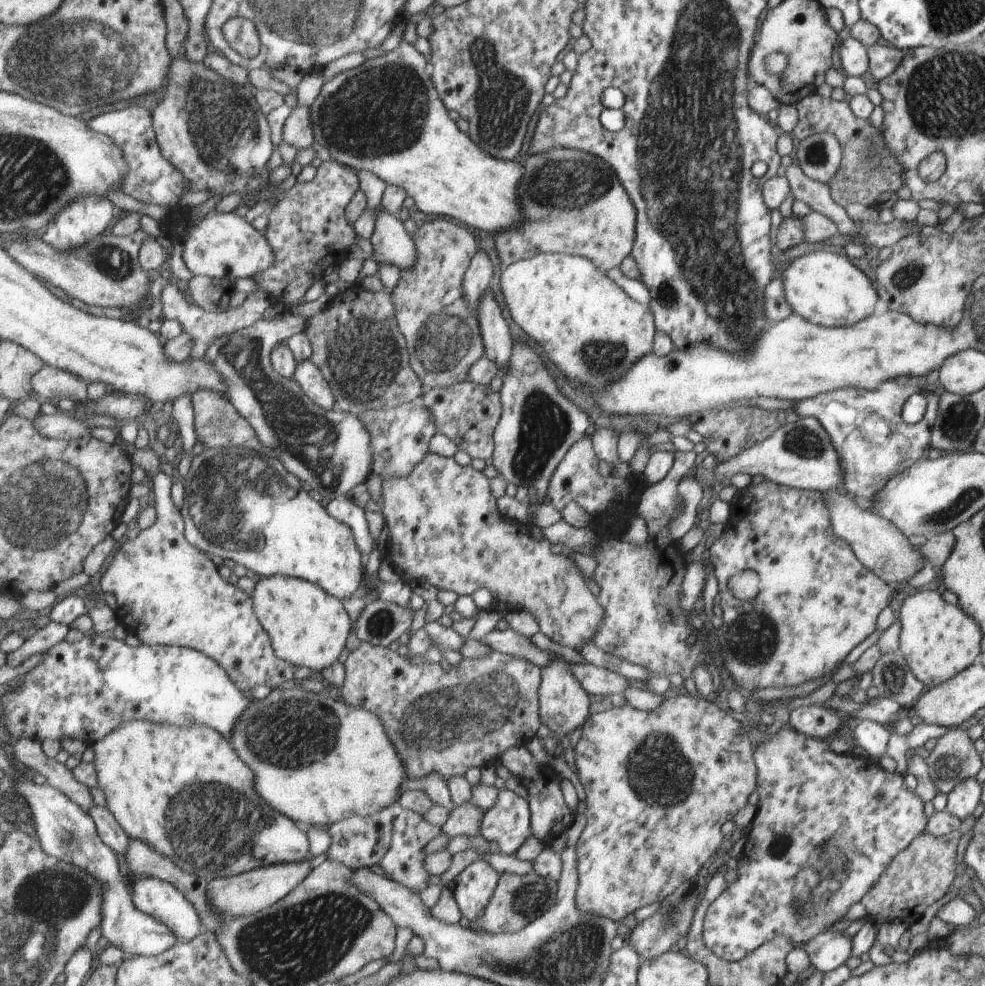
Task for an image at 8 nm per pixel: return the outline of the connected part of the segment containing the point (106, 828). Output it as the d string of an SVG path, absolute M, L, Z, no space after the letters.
M95 804L93 808L87 810L87 814L93 818L97 832L101 836L101 840L107 844L115 853L125 856L129 850L130 837L119 824L117 818L107 807Z

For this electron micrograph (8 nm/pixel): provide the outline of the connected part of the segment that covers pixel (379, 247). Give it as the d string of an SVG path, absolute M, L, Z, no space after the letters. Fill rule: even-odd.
M380 204L369 240L377 266L389 264L399 270L409 270L415 264L415 246L411 234L405 231L396 215L387 214Z

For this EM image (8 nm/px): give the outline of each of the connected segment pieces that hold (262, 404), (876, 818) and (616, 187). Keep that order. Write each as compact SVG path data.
M290 312L279 320L259 320L250 328L217 338L211 349L207 350L205 360L213 362L215 368L223 374L229 386L227 398L257 432L257 437L263 446L271 448L277 454L278 463L284 465L288 473L295 474L300 481L307 482L311 490L323 500L333 500L339 496L346 496L351 492L351 488L355 488L365 480L367 472L371 470L373 450L369 434L356 414L340 411L338 408L325 410L308 398L294 379L283 378L279 372L275 372L272 354L277 344L288 343L292 337L305 334L307 320L308 318L303 316L293 316Z
M789 724L781 726L773 736L769 736L765 742L756 746L754 752L755 766L758 766L758 786L757 796L759 802L756 806L755 814L748 825L745 844L737 857L737 879L727 884L721 896L715 898L707 906L702 921L701 940L703 945L712 955L732 964L739 961L747 954L753 953L760 945L771 940L775 936L787 936L791 938L793 946L803 946L809 938L813 938L815 934L827 932L827 928L831 928L835 922L841 920L841 916L845 914L847 906L859 903L859 900L871 889L871 884L881 877L885 872L887 864L895 858L895 854L899 854L901 850L907 849L911 840L921 834L925 828L925 816L923 816L923 804L919 800L919 796L909 792L903 784L903 778L898 773L883 772L876 763L864 761L857 755L851 753L835 754L829 750L829 742L831 739L815 739L807 737L803 734L795 732Z
M563 146L545 154L527 154L524 163L521 184L515 186L523 214L523 222L517 224L517 240L515 228L491 234L501 267L540 253L589 258L603 271L619 267L631 250L636 211L613 168L593 154Z

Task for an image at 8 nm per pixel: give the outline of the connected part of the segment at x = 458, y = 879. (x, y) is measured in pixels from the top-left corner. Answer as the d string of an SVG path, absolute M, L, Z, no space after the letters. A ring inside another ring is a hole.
M477 860L459 872L450 885L460 917L479 918L495 889L498 874L485 860Z

